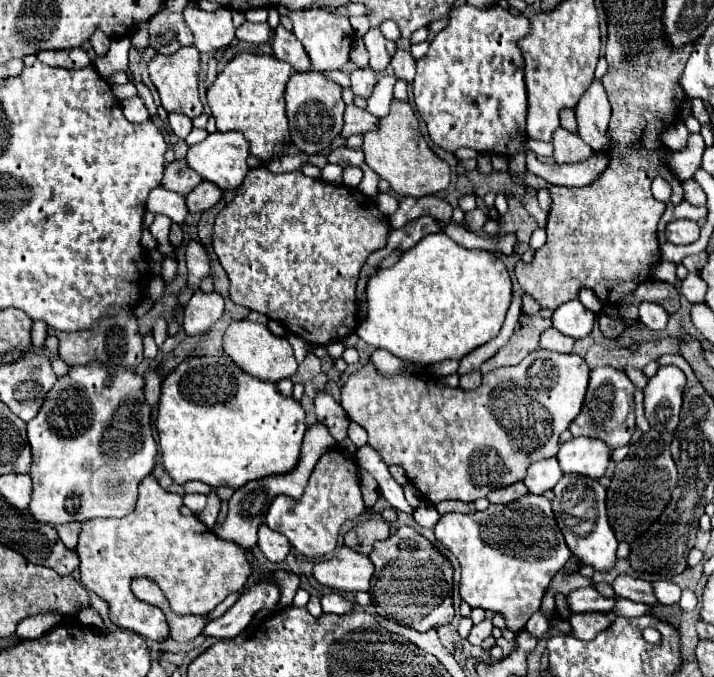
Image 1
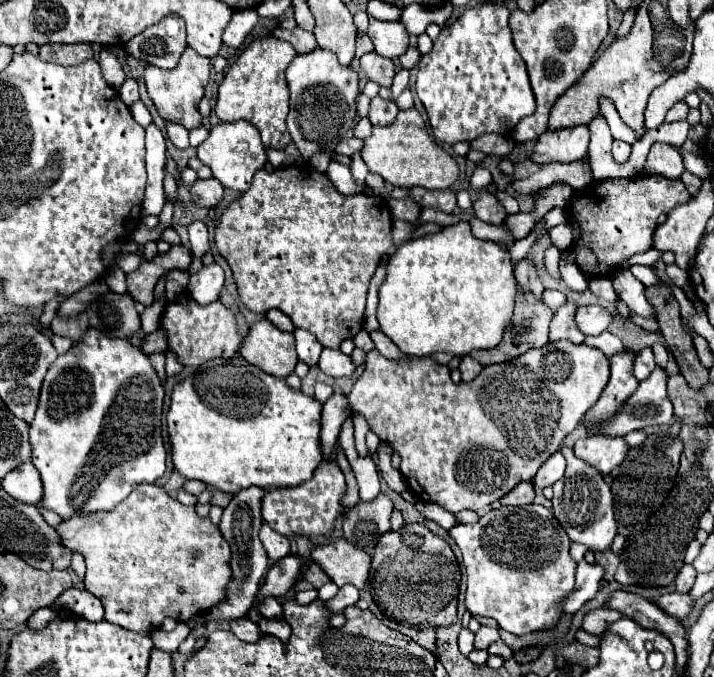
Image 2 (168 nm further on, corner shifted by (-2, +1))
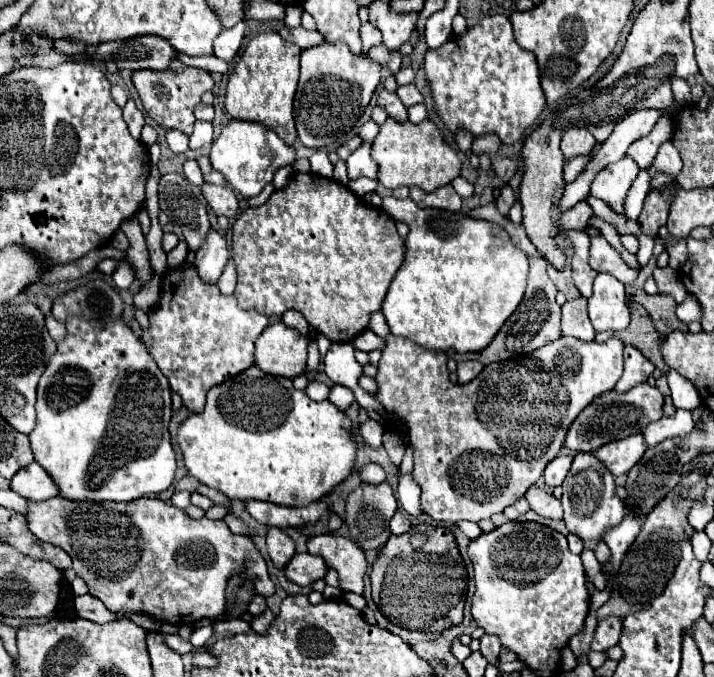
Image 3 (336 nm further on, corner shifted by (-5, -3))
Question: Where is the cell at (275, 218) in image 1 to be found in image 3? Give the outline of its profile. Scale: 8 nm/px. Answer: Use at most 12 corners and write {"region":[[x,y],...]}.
{"region":[[293,175],[231,231],[239,307],[367,331],[405,257],[383,209]]}

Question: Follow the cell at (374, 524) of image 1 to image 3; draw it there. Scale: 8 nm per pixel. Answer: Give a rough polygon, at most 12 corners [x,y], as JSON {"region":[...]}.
{"region":[[361,483],[345,501],[351,537],[381,549],[397,499],[389,483]]}

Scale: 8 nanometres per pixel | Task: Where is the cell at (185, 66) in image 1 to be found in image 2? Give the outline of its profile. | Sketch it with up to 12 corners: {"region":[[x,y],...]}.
{"region":[[192,47],[174,69],[144,71],[162,119],[202,125],[210,59]]}

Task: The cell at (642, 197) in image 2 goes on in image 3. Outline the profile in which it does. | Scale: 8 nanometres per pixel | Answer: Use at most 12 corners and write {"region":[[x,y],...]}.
{"region":[[649,191],[639,225],[655,237],[665,225],[671,191]]}

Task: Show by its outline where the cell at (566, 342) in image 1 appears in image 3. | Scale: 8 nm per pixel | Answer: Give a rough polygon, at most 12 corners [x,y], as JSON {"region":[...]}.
{"region":[[587,299],[563,305],[561,331],[581,341],[595,339]]}

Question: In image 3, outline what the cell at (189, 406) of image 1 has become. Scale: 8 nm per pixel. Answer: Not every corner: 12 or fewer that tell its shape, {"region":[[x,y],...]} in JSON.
{"region":[[253,365],[179,427],[229,499],[305,507],[351,475],[351,419]]}

